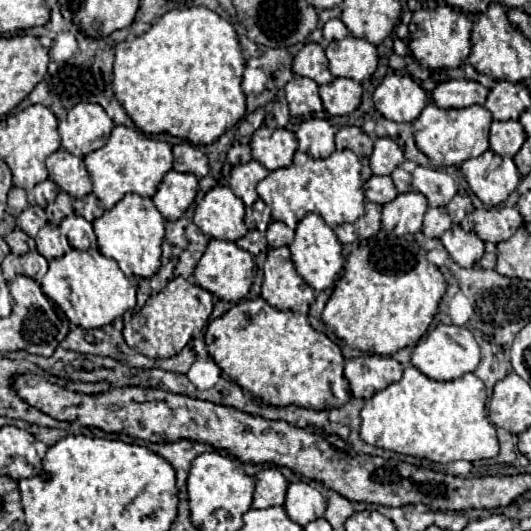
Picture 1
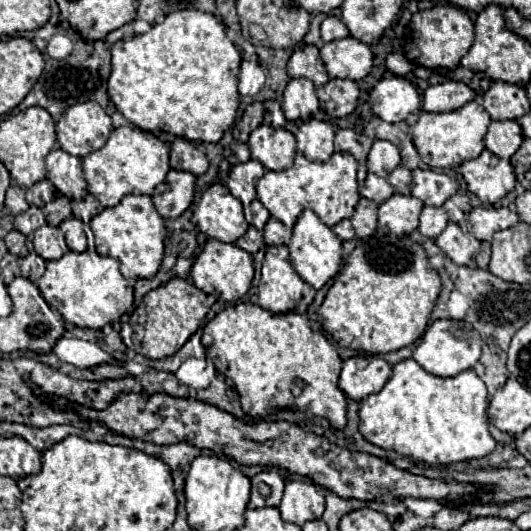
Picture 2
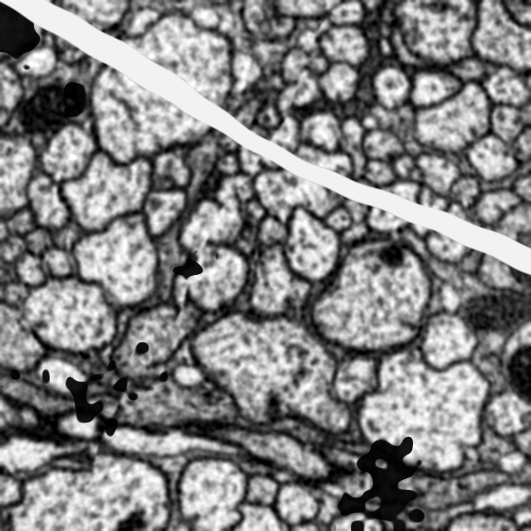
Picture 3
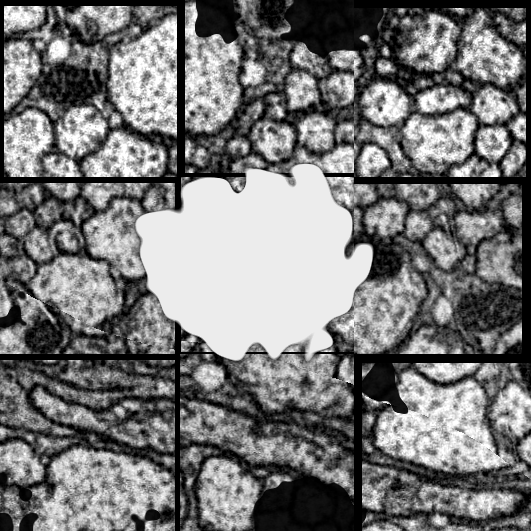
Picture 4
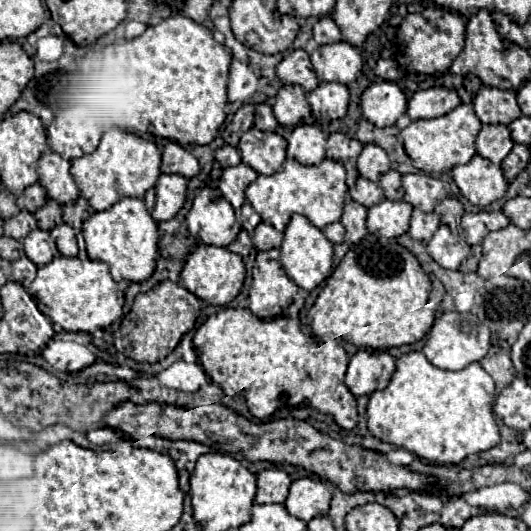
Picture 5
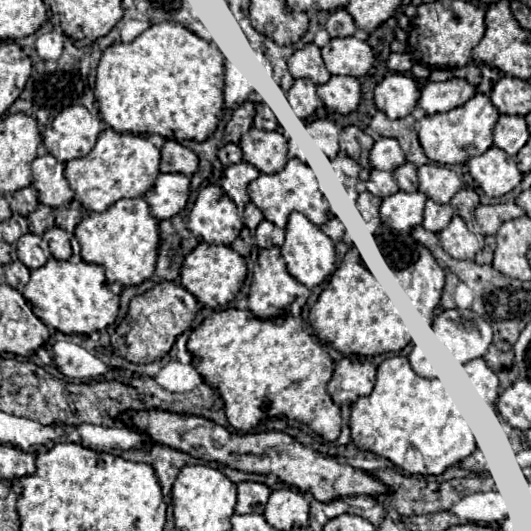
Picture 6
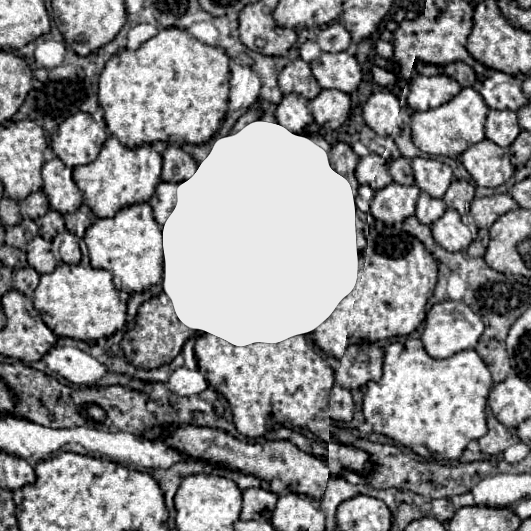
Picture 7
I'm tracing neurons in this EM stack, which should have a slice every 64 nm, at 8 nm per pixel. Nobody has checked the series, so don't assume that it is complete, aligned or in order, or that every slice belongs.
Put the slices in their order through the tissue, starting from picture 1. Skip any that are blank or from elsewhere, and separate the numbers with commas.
1, 4, 2, 5, 6, 7, 3

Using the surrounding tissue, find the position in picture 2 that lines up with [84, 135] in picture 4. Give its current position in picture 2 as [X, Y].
[88, 133]

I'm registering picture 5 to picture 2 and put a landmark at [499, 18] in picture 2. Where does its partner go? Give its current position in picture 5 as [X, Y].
[491, 22]

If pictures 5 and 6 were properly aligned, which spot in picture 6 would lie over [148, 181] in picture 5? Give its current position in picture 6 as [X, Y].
[149, 181]

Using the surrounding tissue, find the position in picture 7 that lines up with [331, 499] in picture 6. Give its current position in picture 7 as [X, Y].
[347, 480]

